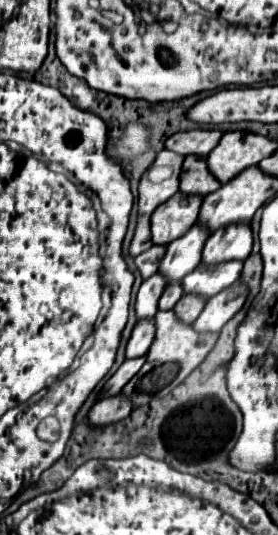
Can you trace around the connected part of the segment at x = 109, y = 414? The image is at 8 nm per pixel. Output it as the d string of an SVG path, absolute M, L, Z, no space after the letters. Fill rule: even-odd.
M116 395L116 397L104 397L100 399L88 413L88 421L92 425L106 425L106 423L116 423L126 419L132 413L132 401L126 395Z

